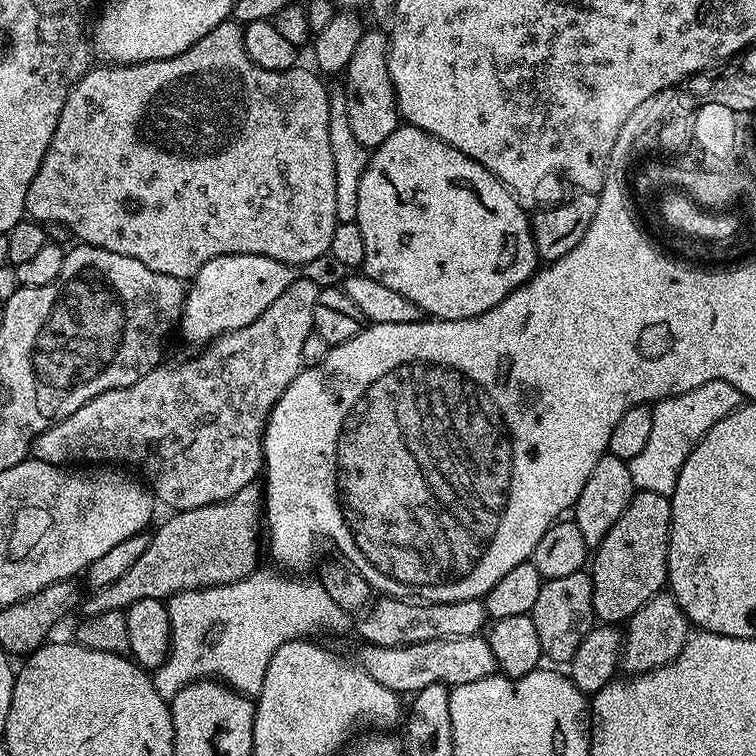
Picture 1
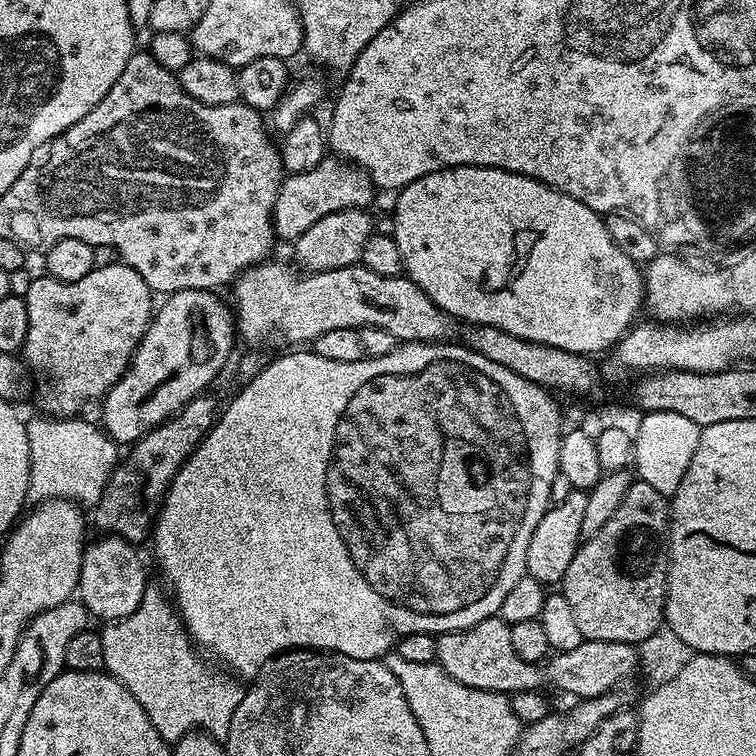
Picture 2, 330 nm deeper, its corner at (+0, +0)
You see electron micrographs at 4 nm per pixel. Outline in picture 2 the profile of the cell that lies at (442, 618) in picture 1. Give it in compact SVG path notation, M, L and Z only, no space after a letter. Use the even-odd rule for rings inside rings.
M494 615L457 632L442 632L436 636L436 659L450 678L478 690L511 694L522 690L537 690L546 680L545 673L535 664L522 662L510 643L511 624Z

